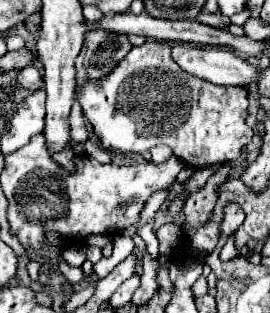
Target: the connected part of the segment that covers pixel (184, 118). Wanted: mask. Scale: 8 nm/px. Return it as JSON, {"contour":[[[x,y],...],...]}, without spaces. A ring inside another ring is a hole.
{"contour":[[[147,40],[135,46],[119,66],[101,82],[89,82],[79,90],[79,102],[85,116],[93,124],[93,130],[101,144],[113,152],[147,152],[157,144],[167,144],[177,158],[187,166],[203,168],[239,158],[239,150],[253,138],[253,130],[245,124],[247,120],[247,88],[241,86],[215,86],[207,80],[185,74],[179,64],[171,58],[171,44]]]}

